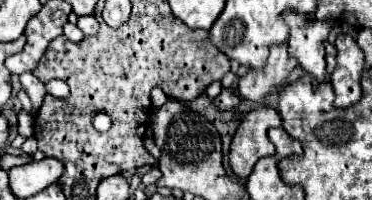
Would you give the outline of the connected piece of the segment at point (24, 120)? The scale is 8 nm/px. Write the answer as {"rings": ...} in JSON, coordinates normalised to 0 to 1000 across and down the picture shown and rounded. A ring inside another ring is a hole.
{"rings":[[[67,555],[51,565],[51,625],[46,625],[46,665],[62,685],[83,685],[89,675],[89,585],[78,585]]]}

